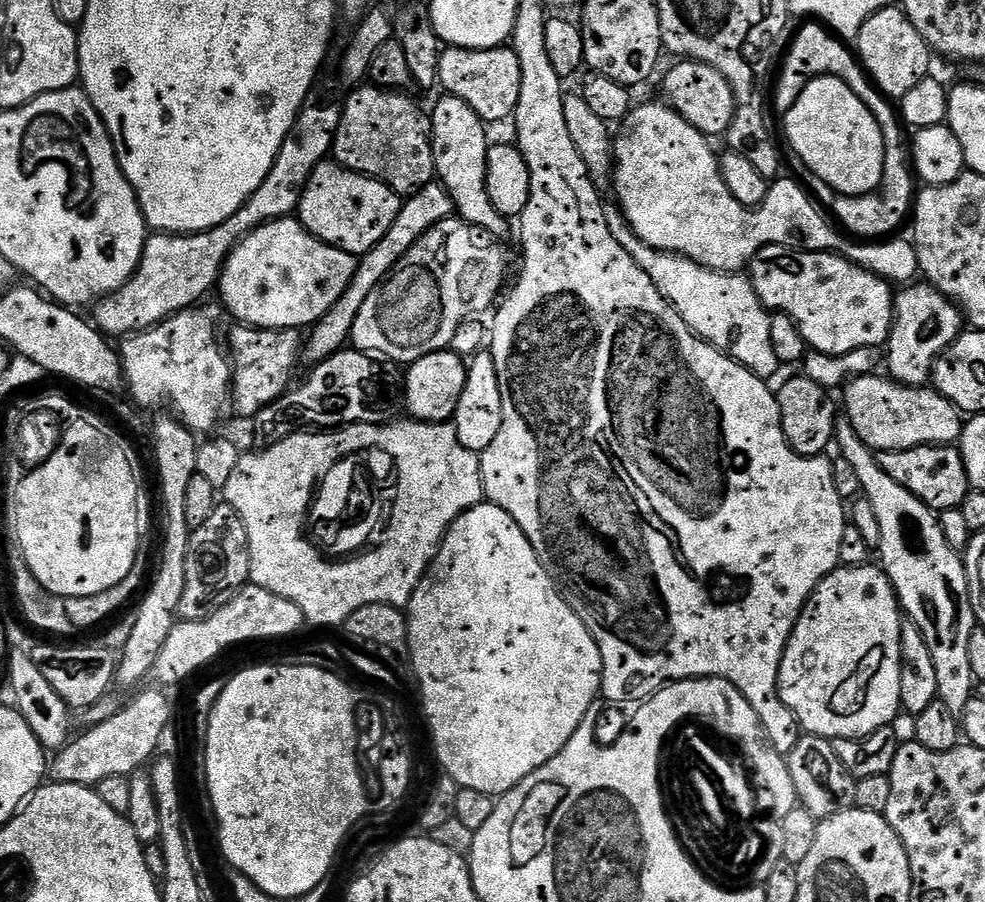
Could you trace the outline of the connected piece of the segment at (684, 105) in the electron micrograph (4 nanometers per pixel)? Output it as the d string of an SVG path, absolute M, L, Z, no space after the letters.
M684 58L676 62L664 76L664 96L668 107L686 118L694 130L709 138L723 137L736 113L734 90L730 90L730 82L726 82L714 66L699 64L697 60Z

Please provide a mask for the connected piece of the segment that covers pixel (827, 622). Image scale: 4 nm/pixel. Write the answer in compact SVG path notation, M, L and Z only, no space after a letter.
M871 563L859 564L857 568L837 566L828 576L824 576L822 582L818 582L818 586L812 591L812 597L806 602L806 606L790 634L786 650L782 654L780 673L776 683L780 700L786 702L786 706L798 718L801 729L809 736L821 736L831 741L838 738L862 738L866 734L874 734L874 730L889 727L893 723L892 719L898 714L901 715L898 678L900 677L900 625L902 623L902 609L900 601L896 599L896 592L892 589L890 578L884 572L883 567L872 567Z

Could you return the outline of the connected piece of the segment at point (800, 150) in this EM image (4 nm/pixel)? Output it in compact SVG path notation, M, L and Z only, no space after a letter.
M821 74L812 80L798 94L798 102L789 112L783 113L784 132L788 145L810 166L813 176L817 176L824 184L830 185L835 192L847 196L866 196L875 193L882 182L884 173L884 138L874 114L864 104L861 93L856 92L844 80L836 76Z

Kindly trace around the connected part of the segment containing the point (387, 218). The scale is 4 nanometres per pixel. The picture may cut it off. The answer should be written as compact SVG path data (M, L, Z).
M322 162L314 174L310 174L300 196L298 219L311 236L359 258L394 226L401 203L395 190L382 181L372 180L335 162Z

